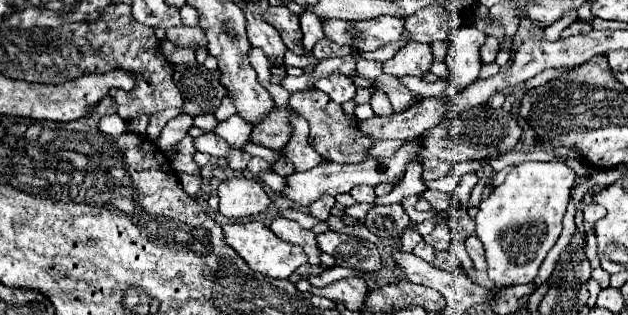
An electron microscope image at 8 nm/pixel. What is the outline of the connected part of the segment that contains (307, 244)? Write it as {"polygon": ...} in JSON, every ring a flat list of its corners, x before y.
{"polygon":[[278,217,272,221,270,229,284,241,288,243,294,243,294,245,300,245,308,257,308,263,310,265,318,265,320,263,320,249,318,249,318,243,316,243,316,235,314,231,308,231,308,229,302,229,296,221,290,221,290,219,284,219,284,217]]}

